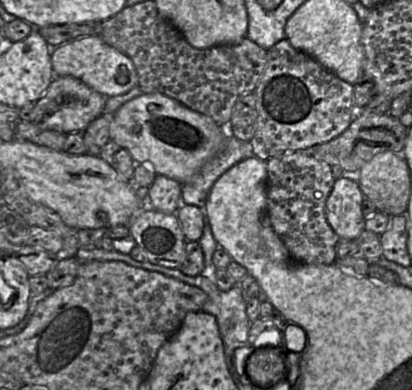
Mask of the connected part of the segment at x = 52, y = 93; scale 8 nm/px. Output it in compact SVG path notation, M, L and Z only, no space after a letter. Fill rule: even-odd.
M55 76L46 92L35 102L33 121L40 128L63 133L84 132L88 125L103 114L107 97L72 76Z

